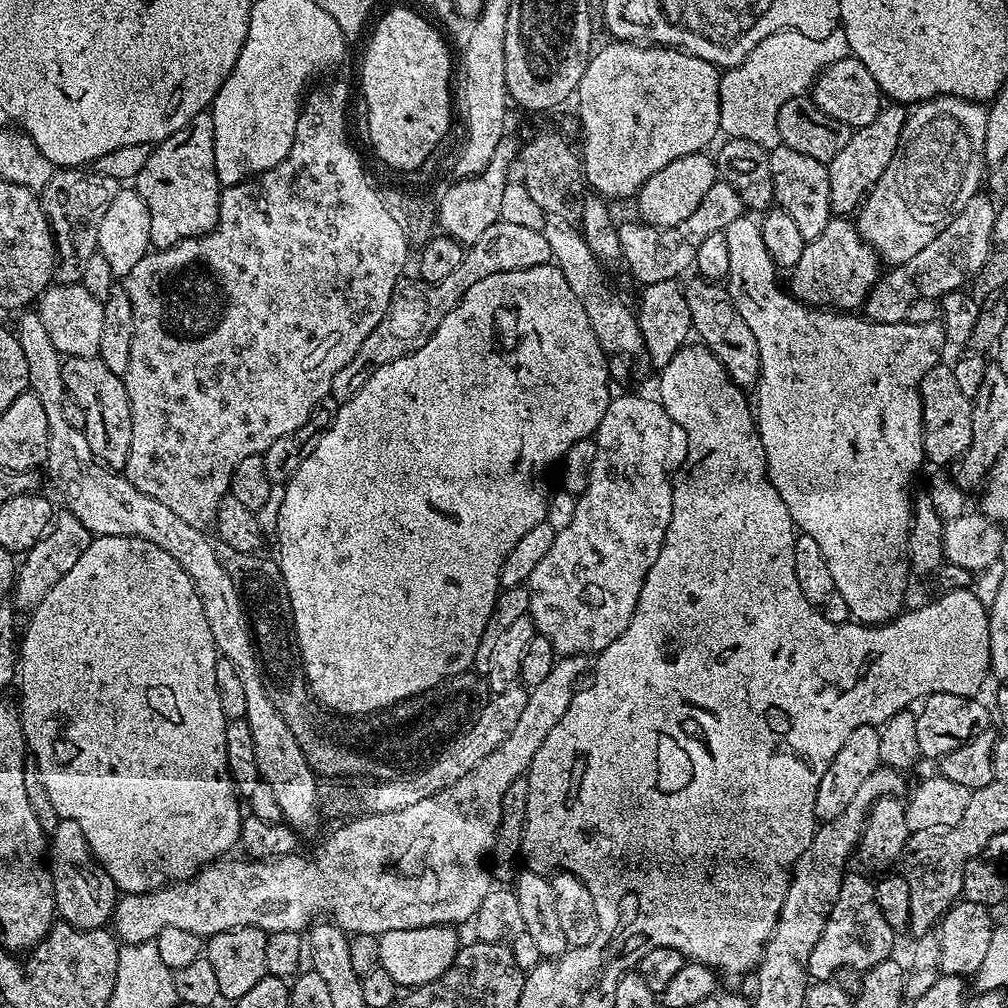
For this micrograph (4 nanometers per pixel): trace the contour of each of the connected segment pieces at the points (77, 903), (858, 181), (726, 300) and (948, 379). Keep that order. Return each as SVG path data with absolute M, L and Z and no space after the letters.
M60 820L50 833L50 843L46 848L46 864L54 882L56 911L63 923L90 930L105 927L116 911L118 889L106 870L96 861L88 848L86 838L78 827L78 822Z
M892 102L881 107L878 118L874 118L870 126L855 129L850 142L846 142L846 146L838 150L833 160L828 161L830 206L837 217L844 216L847 212L855 213L863 205L872 187L882 178L886 166L890 166L900 145L905 119L906 112L901 105Z
M695 278L684 288L686 306L690 306L690 318L695 335L700 335L699 343L713 352L722 362L722 366L739 388L755 389L760 383L760 355L758 342L754 338L750 326L738 314L738 306L730 298L727 287L723 283L713 282L703 278Z
M947 363L936 364L920 379L920 401L922 402L922 426L925 461L932 466L955 465L970 446L972 437L972 400L962 394Z

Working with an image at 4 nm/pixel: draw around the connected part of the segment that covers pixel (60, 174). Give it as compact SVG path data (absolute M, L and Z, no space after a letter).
M87 167L56 168L50 182L42 191L44 213L52 227L58 257L58 280L62 284L79 284L83 281L86 262L98 251L98 229L110 202L118 198L121 181L106 178Z

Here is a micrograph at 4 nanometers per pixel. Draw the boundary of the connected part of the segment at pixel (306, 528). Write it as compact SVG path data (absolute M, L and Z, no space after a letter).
M549 262L526 270L514 270L506 274L490 274L490 278L482 278L482 282L470 286L470 290L466 290L466 294L460 299L457 308L450 310L450 314L446 314L446 318L442 318L442 326L438 326L438 330L432 335L430 342L426 342L426 346L422 346L417 352L411 352L409 356L403 356L378 370L374 370L370 382L366 382L366 386L362 386L362 390L358 390L358 394L354 394L354 398L343 401L337 407L336 417L332 425L320 435L320 439L312 445L308 455L304 457L304 461L298 466L298 470L284 485L285 497L282 501L281 513L278 514L277 530L274 535L274 540L280 543L278 563L284 575L288 601L292 607L294 636L297 641L302 642L300 661L304 663L304 673L308 679L308 687L311 689L313 697L329 713L339 714L345 718L370 716L385 711L391 708L392 705L399 704L402 700L408 700L412 696L419 696L427 688L432 688L436 684L441 684L443 680L448 680L450 677L461 672L467 672L472 668L472 659L478 650L482 630L486 630L490 610L494 606L498 593L501 591L500 571L502 570L502 562L506 562L506 554L510 554L510 550L514 550L514 545L522 539L522 534L526 534L532 526L538 526L546 521L550 492L549 489L536 488L536 471L539 468L548 468L552 463L555 465L557 462L563 461L566 450L570 450L570 446L574 446L574 442L589 439L595 433L597 426L602 422L602 414L606 414L606 406L610 399L608 380L610 381L610 368L606 363L606 353L600 348L595 338L586 310L580 305L578 298L574 296L574 291L570 290L570 286L564 281L556 264Z

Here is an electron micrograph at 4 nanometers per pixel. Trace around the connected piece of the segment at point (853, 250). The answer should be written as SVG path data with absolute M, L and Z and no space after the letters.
M848 226L841 232L828 227L818 238L807 241L804 259L797 262L790 291L798 300L812 306L835 306L840 310L852 310L863 305L873 283L882 276L882 261L875 250L865 242L855 227Z

